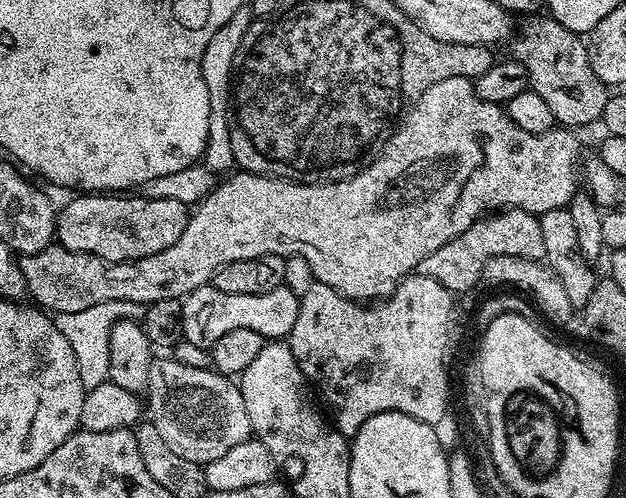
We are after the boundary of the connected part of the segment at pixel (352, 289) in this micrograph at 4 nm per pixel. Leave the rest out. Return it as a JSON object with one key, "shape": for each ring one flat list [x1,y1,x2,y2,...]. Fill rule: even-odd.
{"shape":[[467,77,442,79,442,83,434,83,434,87,426,87,426,91,422,91,422,95,416,100,416,104,407,110,406,116,395,126,395,129,391,136,383,142,383,145,385,144,384,150,361,173,356,173,353,177,344,177,341,181,316,181,313,185,307,185,304,182,307,180,304,179,270,177,266,173,246,173,243,171,236,171,225,176,221,180,225,181,221,185,219,182,212,192,189,212,186,231,182,231,182,235,178,235,178,240,170,247,166,247,166,251,158,251,158,255,146,255,137,261,109,263,89,253,75,253,66,247,62,247,59,243,51,243,44,250,38,251,37,254,21,256,19,258,20,270,24,276,24,282,28,285,28,293,30,297,36,300,33,302,39,308,51,311,53,314,65,313,66,311,83,311,85,307,94,307,94,303,106,303,107,301,129,301,135,305,147,307,158,303,158,299,183,299,187,297,198,287,209,284,212,276,220,268,226,267,226,263,234,263,238,259,258,259,258,255,278,255,282,258,301,257,306,259,306,263,310,263,317,281,321,281,323,285,334,287,342,297,361,303,372,303,377,299,390,296,400,284,401,279,419,270,422,259,426,259,426,255,434,255,434,251,438,251,438,247,450,243,450,239,454,239,462,231,466,231,466,227,470,227,474,222,479,221,489,211,521,209,539,215,551,209,563,209,573,197,577,196,576,160,580,157,580,145,576,142,575,135,572,134,575,132,564,127,553,127,544,133,522,131,522,127,518,127,518,123,514,123,508,118,507,108,482,99,476,93,475,84]]}

